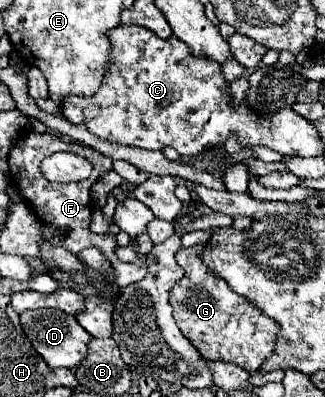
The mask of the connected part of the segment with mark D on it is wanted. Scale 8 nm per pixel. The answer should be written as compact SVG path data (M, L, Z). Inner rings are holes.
M39 309L39 311L21 313L19 317L21 317L21 327L23 327L27 339L31 341L35 351L47 361L49 367L73 369L75 363L79 363L83 359L83 355L87 353L87 341L91 337L87 335L87 331L83 331L83 327L77 323L77 319L73 315L67 315L63 311Z

